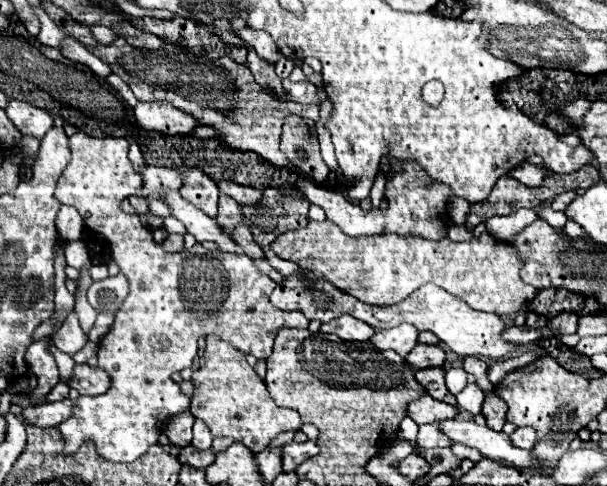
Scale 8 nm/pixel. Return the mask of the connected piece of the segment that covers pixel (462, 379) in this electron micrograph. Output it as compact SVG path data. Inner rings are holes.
M451 367L449 371L447 371L447 389L453 393L453 395L457 395L457 393L461 393L463 389L465 389L465 385L467 385L467 373L465 373L465 369L463 367Z

